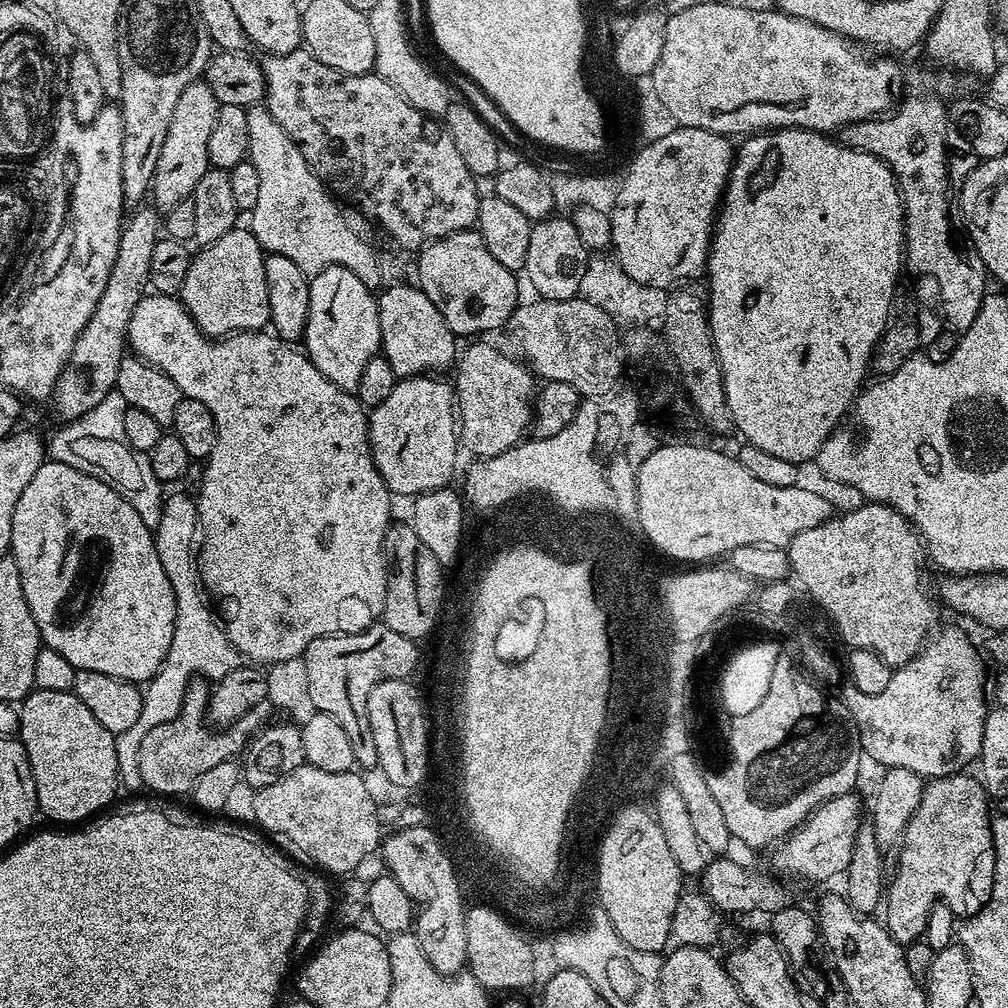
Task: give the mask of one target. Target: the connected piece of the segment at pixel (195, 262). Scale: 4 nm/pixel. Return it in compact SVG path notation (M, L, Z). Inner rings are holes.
M247 227L230 229L193 255L178 299L200 329L213 338L233 332L259 332L270 324L270 294L266 294L264 247Z

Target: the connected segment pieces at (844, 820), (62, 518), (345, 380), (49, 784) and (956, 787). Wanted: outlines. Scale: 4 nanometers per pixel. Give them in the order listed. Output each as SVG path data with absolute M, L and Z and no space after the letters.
M856 794L836 796L826 801L775 849L775 871L781 877L793 876L796 880L832 880L839 872L840 875L847 873L854 850L854 838L861 823L860 800Z
M48 460L38 470L38 474L30 478L26 490L22 490L22 498L18 498L18 506L14 506L10 554L16 559L22 578L22 594L26 594L30 614L34 614L41 641L47 647L58 650L58 654L62 654L62 658L66 658L66 662L70 662L70 666L77 670L98 670L98 674L110 674L110 678L128 680L137 686L152 679L152 675L162 666L166 650L170 649L170 638L174 636L176 599L170 578L166 578L166 570L162 570L162 558L158 558L153 529L148 528L142 518L138 518L138 510L134 510L134 506L130 506L130 502L126 502L122 494L110 490L106 482L82 470L74 470L74 466Z
M332 264L311 277L310 310L302 348L334 386L353 394L358 390L366 362L381 351L380 306L373 289L366 287L358 274Z
M36 688L24 697L18 711L20 713L18 739L26 750L26 758L34 774L37 809L43 815L45 812L50 819L57 820L60 823L57 825L60 826L76 826L103 813L109 807L107 804L115 798L116 788L121 787L114 733L106 730L106 726L102 726L102 722L98 722L98 718L94 718L94 714L86 710L85 704L72 691Z
M968 775L937 776L924 785L918 810L914 810L898 848L900 861L896 864L896 873L893 876L891 873L882 901L882 920L894 942L907 946L921 939L926 930L926 918L930 918L930 910L936 904L950 906L957 918L967 918L979 914L992 897L996 856L992 853L993 817L988 816L990 801L983 783L975 775Z

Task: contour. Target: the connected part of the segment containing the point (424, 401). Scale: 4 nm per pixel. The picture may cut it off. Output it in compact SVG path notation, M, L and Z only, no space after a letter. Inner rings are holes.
M432 374L397 379L386 402L368 412L368 441L374 466L393 497L415 498L449 487L456 472L458 413L451 383Z

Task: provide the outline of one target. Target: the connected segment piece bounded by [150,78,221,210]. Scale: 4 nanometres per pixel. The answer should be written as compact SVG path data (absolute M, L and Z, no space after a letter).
M204 78L195 80L186 86L186 90L182 90L178 106L174 106L174 115L166 130L166 142L162 142L162 154L158 154L158 166L152 179L150 200L157 209L167 210L189 199L202 174L208 172L210 134L214 134L214 126L218 123L220 106Z

